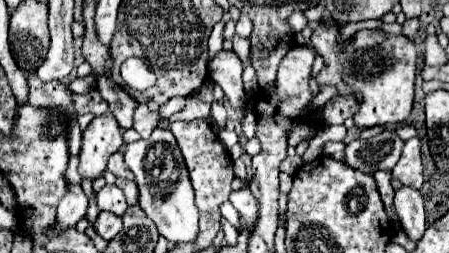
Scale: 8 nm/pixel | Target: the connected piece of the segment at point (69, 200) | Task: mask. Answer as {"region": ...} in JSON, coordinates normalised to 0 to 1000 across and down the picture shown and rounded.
{"region":[[[154,727],[149,767],[131,791],[127,885],[118,909],[109,909],[109,925],[167,893],[189,854],[189,838],[194,838],[194,775],[180,727]]]}

